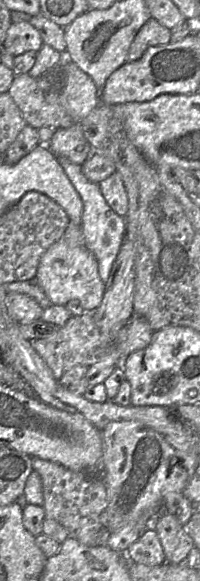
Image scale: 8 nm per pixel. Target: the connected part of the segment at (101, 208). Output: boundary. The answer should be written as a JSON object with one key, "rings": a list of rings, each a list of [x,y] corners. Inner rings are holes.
{"rings":[[[64,157],[57,158],[59,164],[81,198],[82,216],[80,226],[85,238],[85,245],[95,256],[98,264],[99,277],[105,284],[109,277],[113,262],[125,239],[125,216],[118,215],[109,207],[101,194],[98,183],[91,182],[85,177],[81,165],[75,164]]]}

